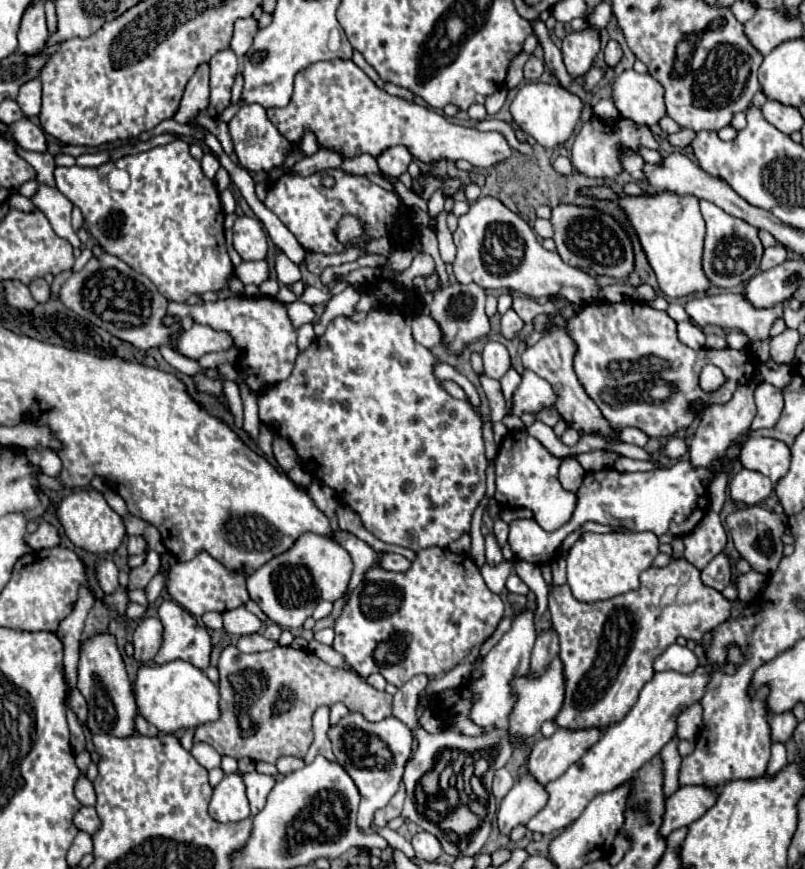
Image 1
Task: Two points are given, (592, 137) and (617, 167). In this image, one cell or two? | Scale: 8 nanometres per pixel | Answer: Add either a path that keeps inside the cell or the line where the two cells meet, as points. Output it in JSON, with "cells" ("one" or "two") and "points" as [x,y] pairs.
{"cells":"one","points":[[607,152]]}

